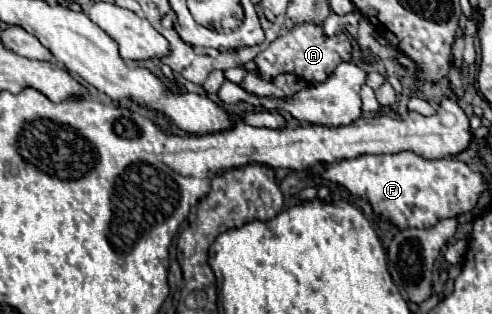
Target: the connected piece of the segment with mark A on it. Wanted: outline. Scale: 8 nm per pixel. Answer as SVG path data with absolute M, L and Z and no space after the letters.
M304 24L304 26L292 28L290 32L282 34L278 40L274 40L262 54L258 54L258 58L254 62L258 64L260 76L266 80L276 74L282 74L282 72L292 72L308 82L324 82L340 62L350 62L350 60L352 60L352 46L350 46L350 40L346 34L326 38L322 34L322 26Z

